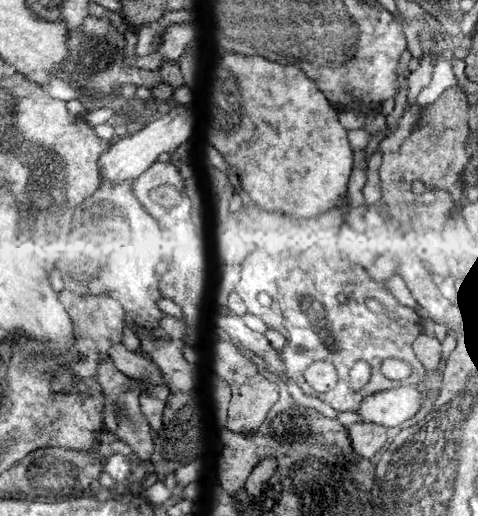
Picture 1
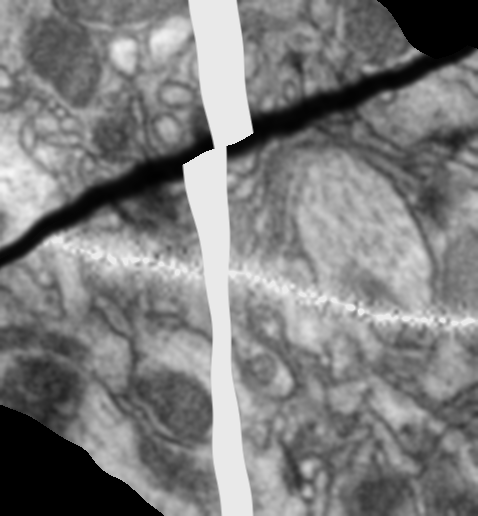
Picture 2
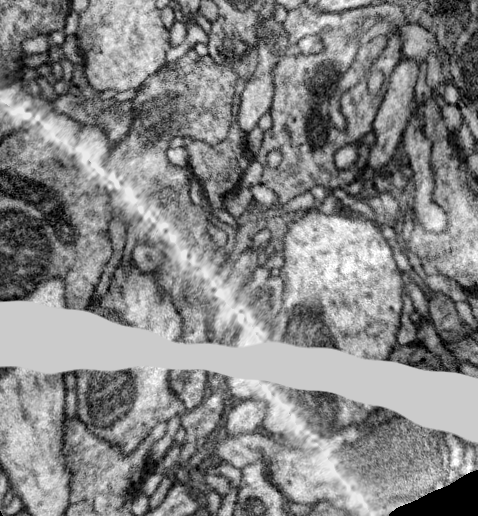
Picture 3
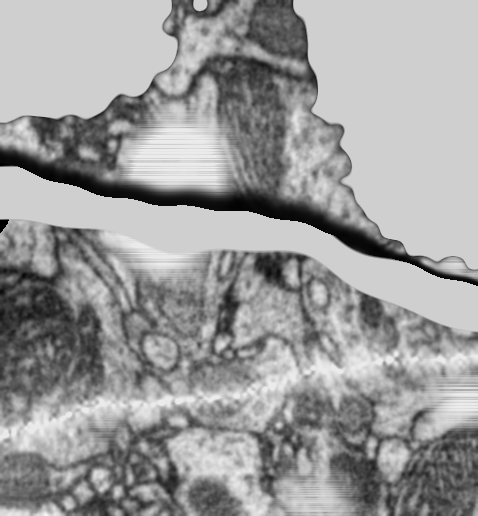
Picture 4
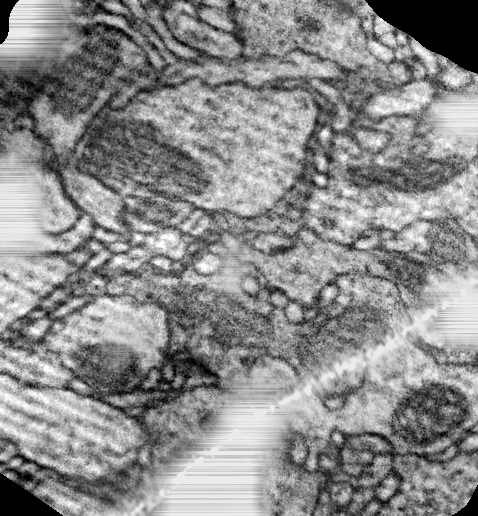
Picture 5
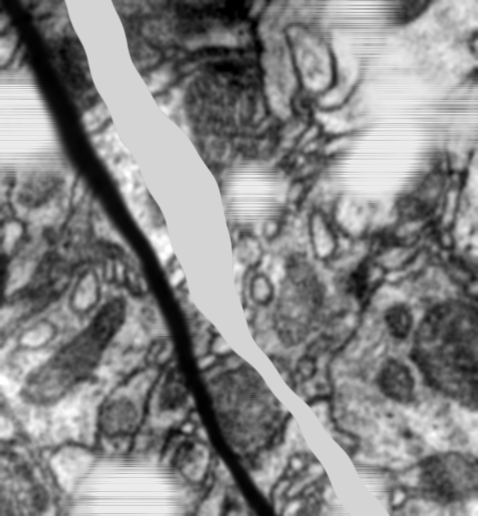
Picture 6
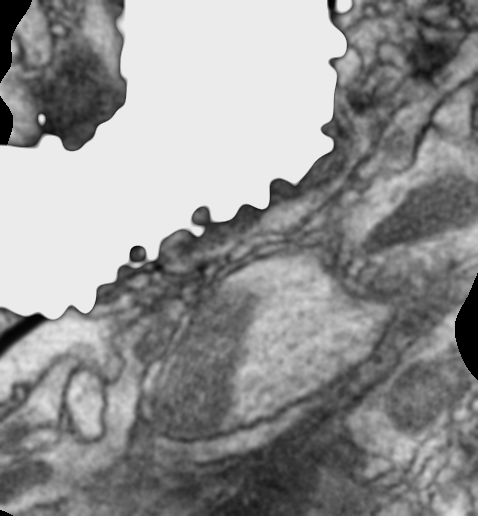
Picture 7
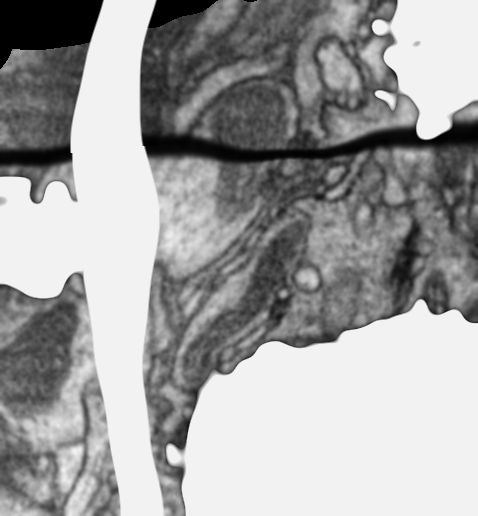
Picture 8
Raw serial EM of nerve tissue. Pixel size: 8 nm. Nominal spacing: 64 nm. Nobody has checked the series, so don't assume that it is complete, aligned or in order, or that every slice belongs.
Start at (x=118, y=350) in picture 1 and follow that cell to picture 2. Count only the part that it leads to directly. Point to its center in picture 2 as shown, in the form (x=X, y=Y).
(x=76, y=300)

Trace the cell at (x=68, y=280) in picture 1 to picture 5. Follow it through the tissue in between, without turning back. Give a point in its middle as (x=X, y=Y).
(x=112, y=344)

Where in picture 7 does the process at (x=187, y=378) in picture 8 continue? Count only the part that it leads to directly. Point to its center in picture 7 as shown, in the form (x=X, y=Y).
(x=275, y=201)

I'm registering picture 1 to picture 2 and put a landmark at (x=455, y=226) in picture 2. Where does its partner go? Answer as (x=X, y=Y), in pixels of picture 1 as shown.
(x=348, y=68)

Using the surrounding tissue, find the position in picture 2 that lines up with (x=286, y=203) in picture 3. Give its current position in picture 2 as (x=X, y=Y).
(x=254, y=167)

